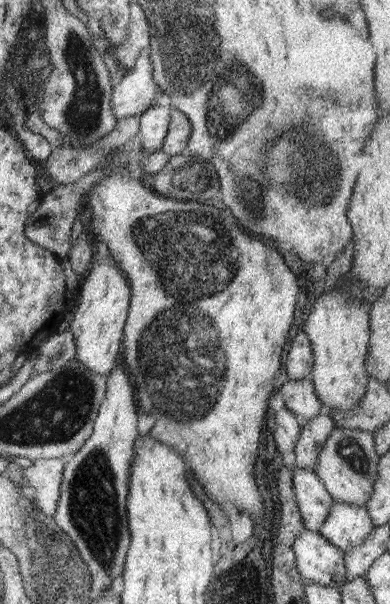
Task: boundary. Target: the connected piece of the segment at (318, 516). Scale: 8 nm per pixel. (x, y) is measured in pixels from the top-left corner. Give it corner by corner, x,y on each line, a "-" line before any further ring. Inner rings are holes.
298,468
293,471
292,477
292,487
304,528
318,532
331,511
331,504
335,504
335,501
314,471

